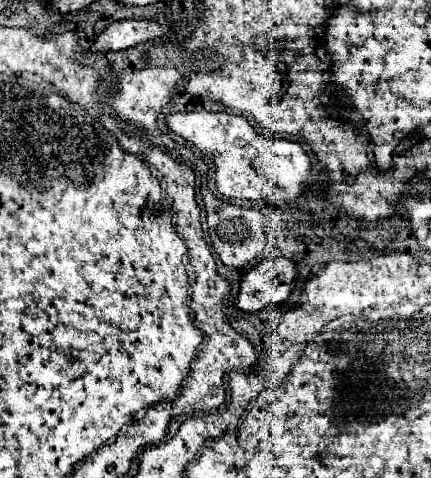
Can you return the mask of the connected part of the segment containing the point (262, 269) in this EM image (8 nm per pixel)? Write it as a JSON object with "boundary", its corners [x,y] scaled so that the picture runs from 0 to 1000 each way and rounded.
{"boundary":[[[610,544],[564,577],[545,640],[564,653],[596,653],[624,636],[647,640],[680,611],[684,577],[689,556],[675,544]]]}

